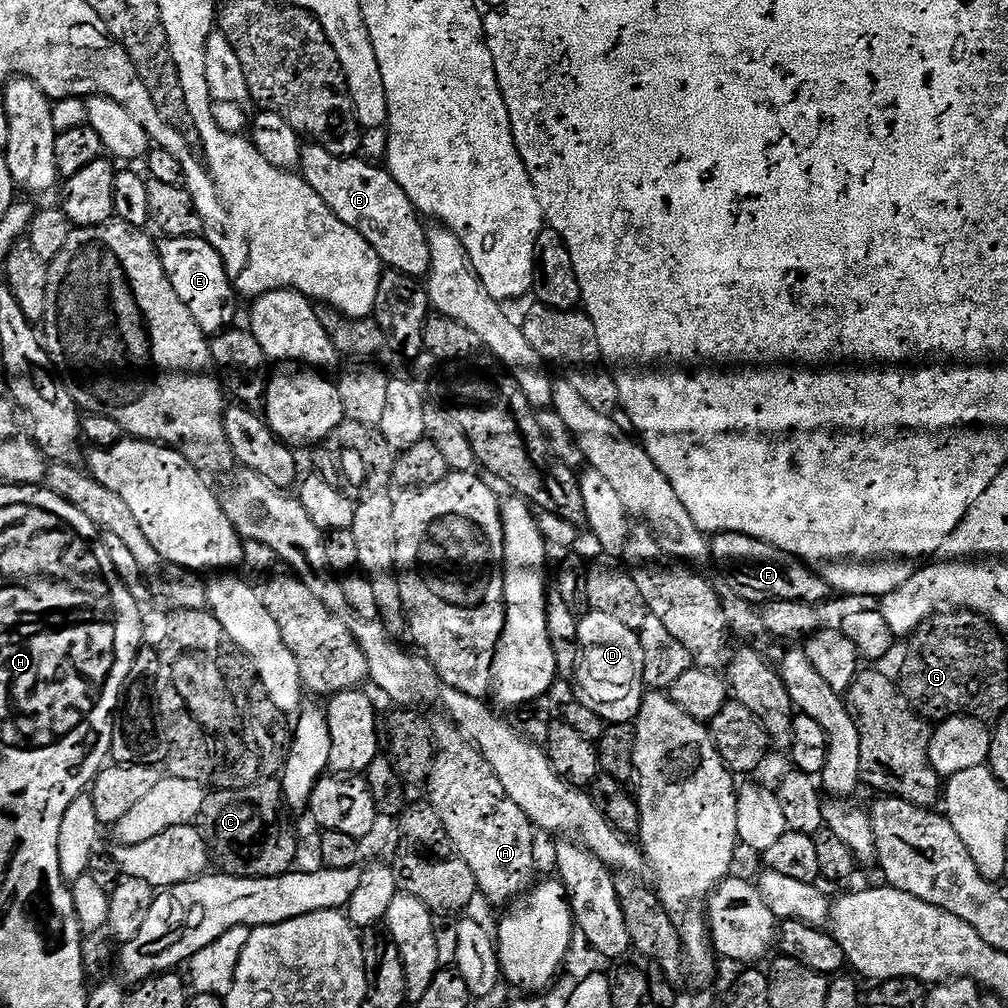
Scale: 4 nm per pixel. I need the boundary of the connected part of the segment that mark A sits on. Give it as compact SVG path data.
M437 723L434 728L434 759L426 781L427 803L435 808L438 818L442 818L442 826L446 830L448 840L456 847L453 848L455 855L461 856L466 866L470 866L476 879L477 893L481 897L485 896L492 904L511 905L529 891L537 879L537 833L527 814L508 797L502 782L492 773L492 767L486 763L476 745L469 742L455 724L443 723Z

